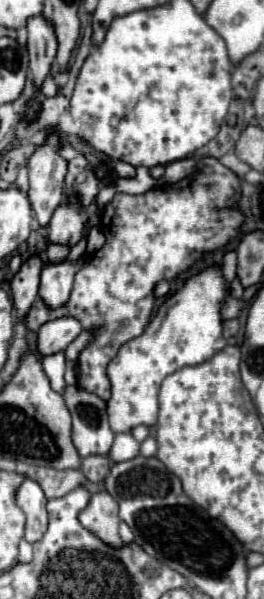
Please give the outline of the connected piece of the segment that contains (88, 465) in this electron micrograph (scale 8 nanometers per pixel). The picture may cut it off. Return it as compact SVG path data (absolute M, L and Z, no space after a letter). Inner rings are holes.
M87 456L87 458L83 458L81 472L91 482L103 482L103 478L109 474L109 470L111 470L111 462L109 462L107 456Z

